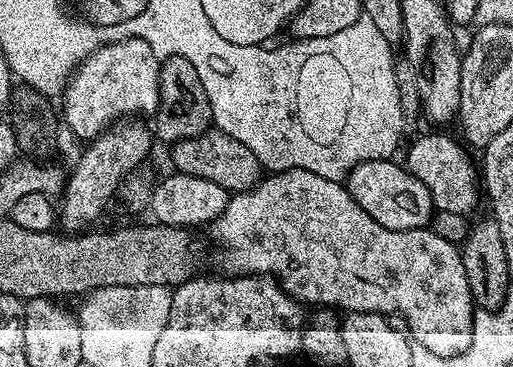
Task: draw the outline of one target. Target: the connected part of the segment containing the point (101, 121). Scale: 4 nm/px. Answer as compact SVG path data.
M128 37L122 41L116 41L110 45L99 47L99 51L92 53L89 58L80 65L73 76L69 78L63 102L65 101L65 113L63 109L63 123L71 129L82 143L88 143L94 137L98 137L109 128L114 121L132 118L134 115L145 115L141 113L156 114L159 103L159 71L161 61L147 43L138 37Z

